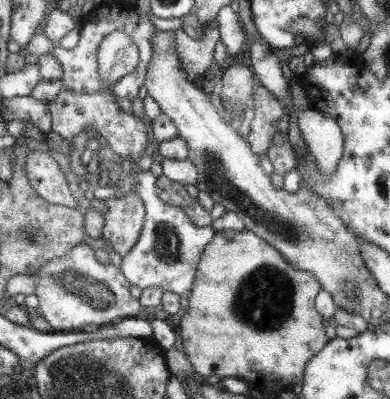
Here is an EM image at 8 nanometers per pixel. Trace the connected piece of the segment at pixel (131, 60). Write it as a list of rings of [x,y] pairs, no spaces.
[[[113,31],[104,38],[99,50],[99,76],[111,87],[132,73],[140,64],[140,48],[123,31]]]

